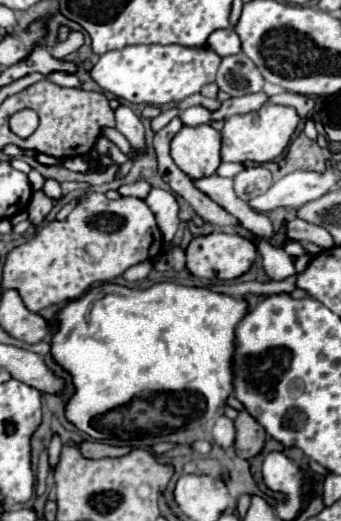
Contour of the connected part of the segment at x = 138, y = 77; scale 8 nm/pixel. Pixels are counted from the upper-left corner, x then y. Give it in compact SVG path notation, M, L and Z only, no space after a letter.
M140 44L126 46L122 50L110 50L100 56L92 66L90 78L102 88L112 92L116 98L130 104L152 104L152 106L174 106L180 100L200 92L204 84L214 82L220 56L214 50L186 50L184 46L158 46Z

